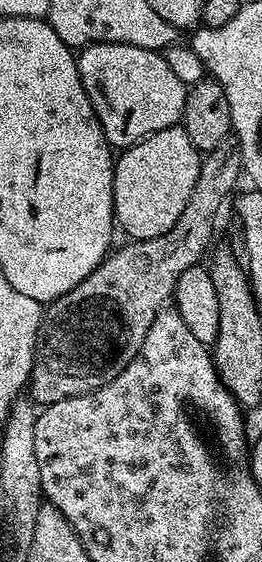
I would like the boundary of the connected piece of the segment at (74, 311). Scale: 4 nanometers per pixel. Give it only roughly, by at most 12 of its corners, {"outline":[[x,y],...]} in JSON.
{"outline":[[202,157],[173,230],[116,247],[46,305],[36,405],[113,382],[243,175]]}

